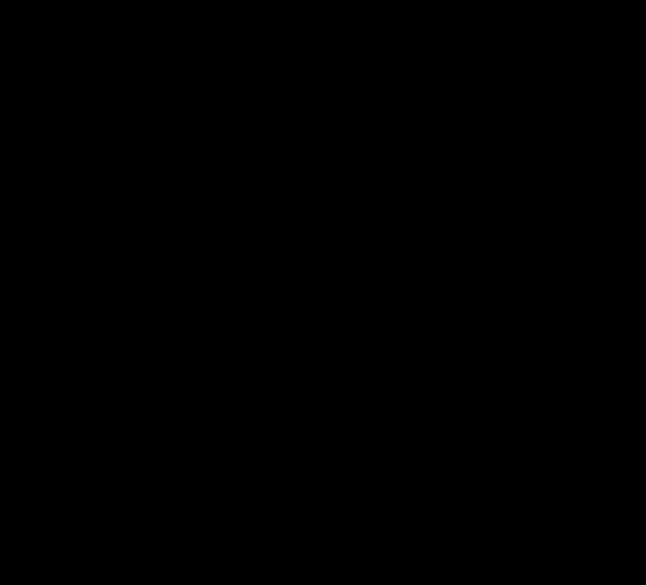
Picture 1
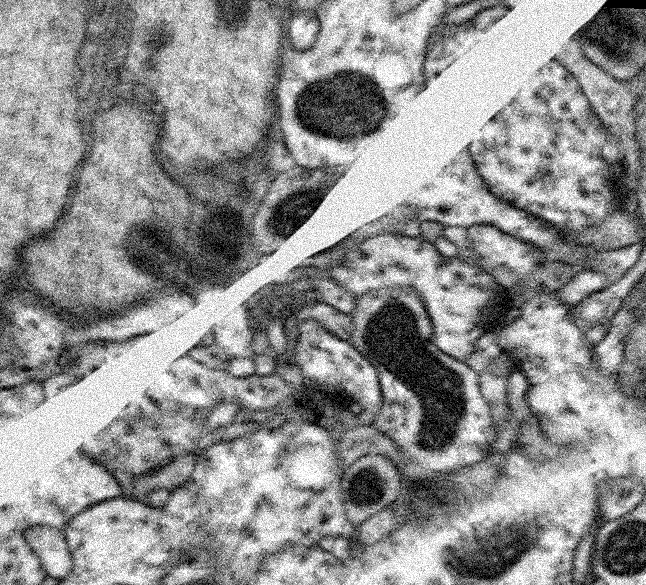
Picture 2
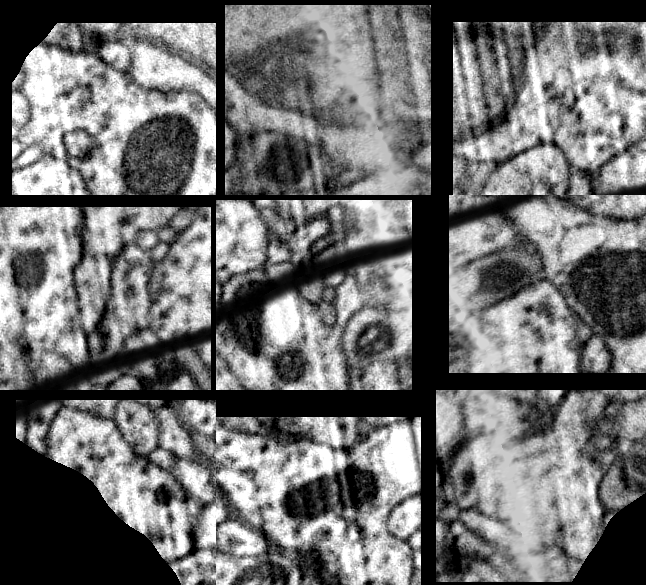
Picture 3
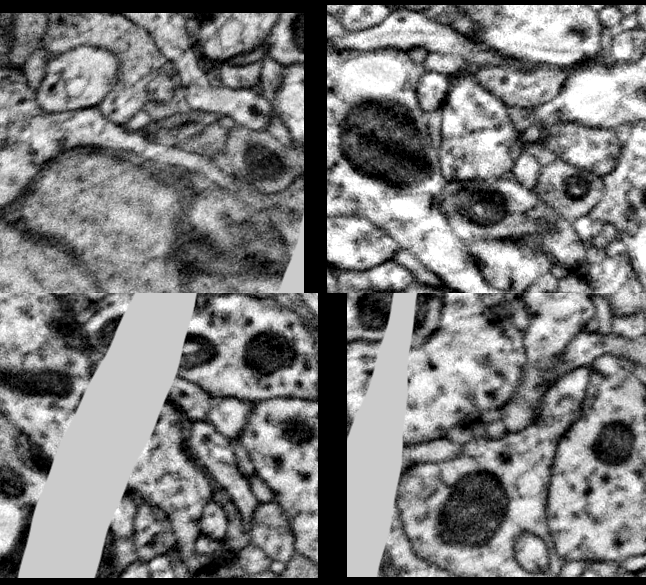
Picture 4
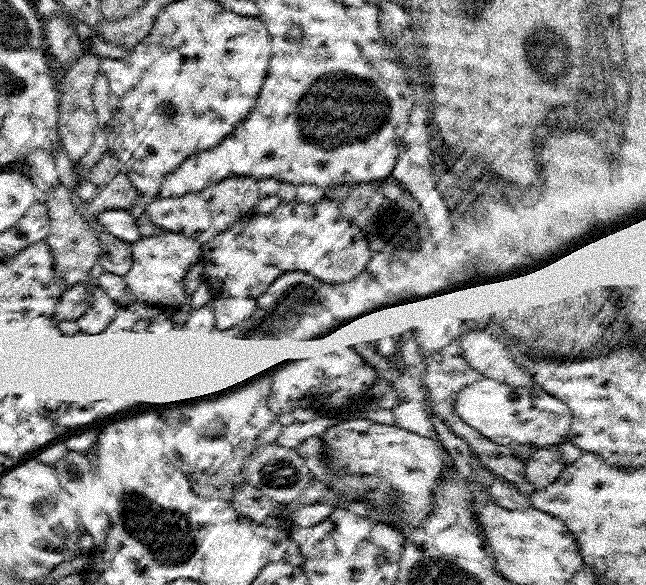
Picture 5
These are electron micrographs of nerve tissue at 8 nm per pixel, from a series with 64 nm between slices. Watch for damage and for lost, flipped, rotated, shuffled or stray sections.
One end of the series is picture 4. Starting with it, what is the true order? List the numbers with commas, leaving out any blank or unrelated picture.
4, 3, 5, 2

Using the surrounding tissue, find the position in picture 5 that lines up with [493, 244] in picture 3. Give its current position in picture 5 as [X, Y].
[403, 475]

